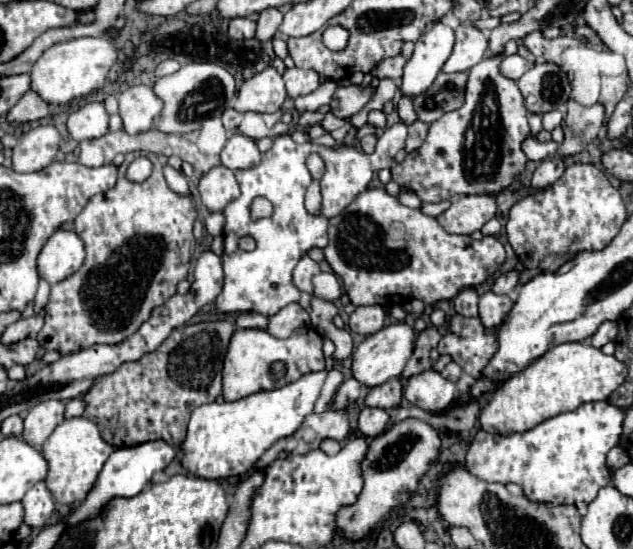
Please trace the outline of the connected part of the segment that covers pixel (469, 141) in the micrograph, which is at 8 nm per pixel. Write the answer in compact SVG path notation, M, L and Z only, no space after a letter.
M509 40L503 56L485 58L469 70L463 106L431 122L423 144L391 168L391 180L399 184L399 194L413 192L421 202L443 202L469 194L499 196L525 170L527 156L521 144L531 136L527 108L517 84L499 72L501 58L515 52L517 42Z

